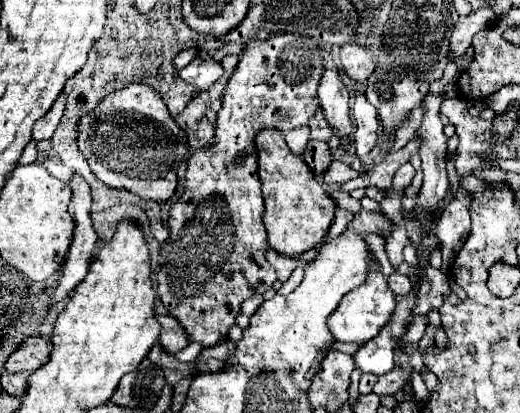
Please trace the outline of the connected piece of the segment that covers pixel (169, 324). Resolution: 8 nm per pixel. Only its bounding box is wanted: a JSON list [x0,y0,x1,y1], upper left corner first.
[158,314,190,354]

